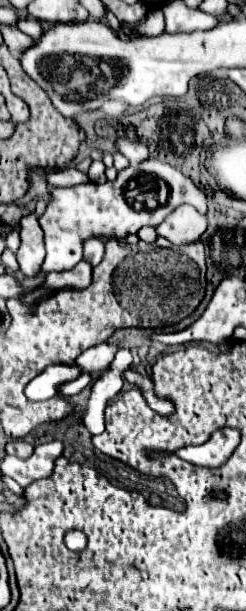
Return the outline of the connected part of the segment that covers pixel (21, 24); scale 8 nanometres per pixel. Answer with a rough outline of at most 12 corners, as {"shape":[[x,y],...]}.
{"shape":[[20,19],[17,27],[33,39],[40,38],[41,24],[33,19]]}

